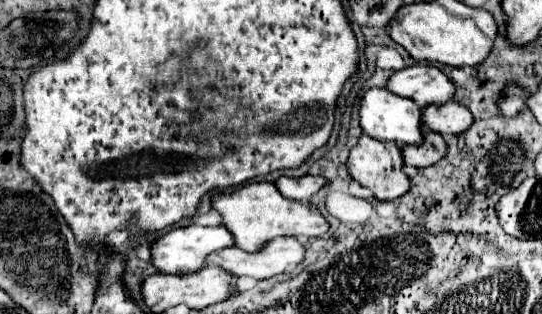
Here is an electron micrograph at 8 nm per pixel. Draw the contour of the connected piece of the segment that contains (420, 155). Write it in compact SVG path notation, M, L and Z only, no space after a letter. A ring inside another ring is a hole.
M423 129L423 137L425 137L423 145L405 145L403 147L405 165L429 167L447 155L447 143L439 133Z

